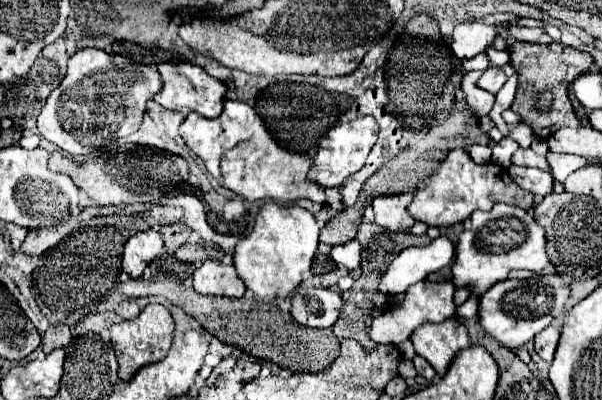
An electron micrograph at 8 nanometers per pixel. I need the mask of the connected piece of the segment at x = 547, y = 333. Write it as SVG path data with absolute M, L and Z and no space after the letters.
M547 326L547 330L543 330L535 336L535 350L545 362L553 360L559 336L561 336L561 328L555 328L555 326Z

